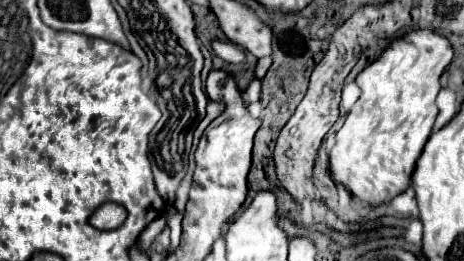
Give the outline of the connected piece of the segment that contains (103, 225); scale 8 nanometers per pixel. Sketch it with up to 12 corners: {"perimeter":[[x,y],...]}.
{"perimeter":[[107,202],[93,214],[91,224],[109,230],[125,220],[125,208]]}

